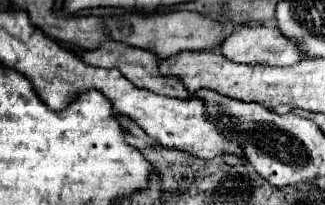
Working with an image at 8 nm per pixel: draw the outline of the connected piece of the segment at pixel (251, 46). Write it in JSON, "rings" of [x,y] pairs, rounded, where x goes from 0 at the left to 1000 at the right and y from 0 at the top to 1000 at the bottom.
{"rings":[[[751,122],[720,151],[689,210],[677,210],[677,259],[714,307],[751,317],[898,317],[942,268],[880,190],[849,132],[812,122]]]}

